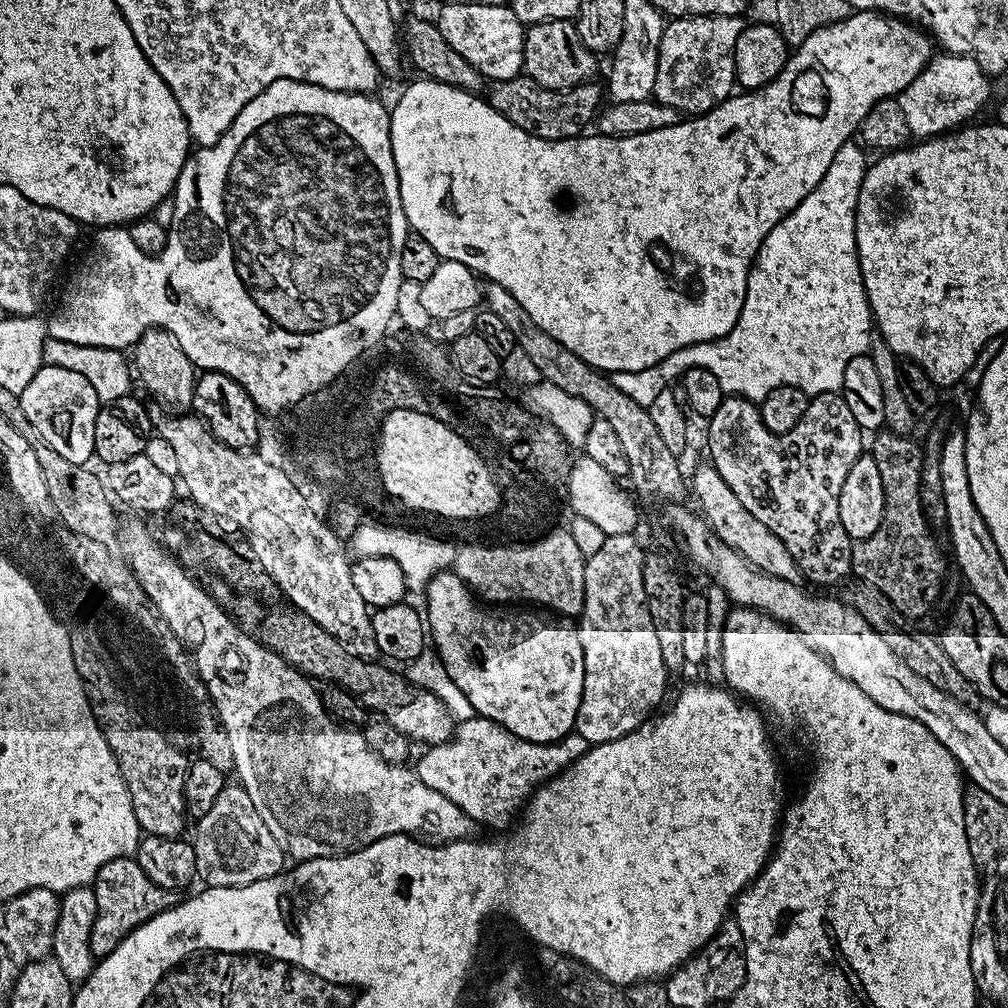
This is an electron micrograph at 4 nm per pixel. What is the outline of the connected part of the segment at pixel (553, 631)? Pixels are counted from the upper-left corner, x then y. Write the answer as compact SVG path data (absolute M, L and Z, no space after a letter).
M445 570L437 572L428 583L426 597L428 596L428 616L426 612L426 628L430 633L430 640L436 643L435 655L440 657L440 661L446 666L446 674L470 698L470 706L477 717L484 717L501 724L510 734L517 735L518 738L528 739L534 743L554 743L571 733L576 727L576 711L582 698L582 686L584 685L584 659L582 658L582 642L580 633L575 627L567 628L564 624L524 624L520 628L520 620L504 606L485 606L474 599L474 593L464 585L458 578L455 571Z

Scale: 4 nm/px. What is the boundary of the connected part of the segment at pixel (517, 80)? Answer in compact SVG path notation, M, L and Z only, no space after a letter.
M518 75L509 80L493 80L487 85L486 99L488 104L498 110L518 130L526 130L526 134L534 134L543 140L568 140L572 136L579 136L584 128L593 123L601 107L602 88L596 82L585 82L577 88L570 88L563 92L555 92L546 86L538 86L526 75Z

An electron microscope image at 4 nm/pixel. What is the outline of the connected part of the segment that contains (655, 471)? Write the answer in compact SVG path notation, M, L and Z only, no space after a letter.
M491 282L485 283L482 288L482 304L487 311L498 314L498 318L506 322L510 334L514 334L516 348L524 351L524 356L528 359L525 361L538 370L541 381L553 383L566 394L581 399L592 408L599 419L610 422L610 427L618 434L618 442L625 451L628 480L640 493L648 496L669 497L672 502L677 501L674 499L684 494L687 495L688 484L680 468L681 461L665 445L646 408L612 387L597 369L591 368L586 361L578 358L578 354L566 350L562 342L550 338L550 334L546 334L546 330L539 328L530 318L530 314L522 310L518 298L514 298L514 294L506 290L506 286L498 286Z

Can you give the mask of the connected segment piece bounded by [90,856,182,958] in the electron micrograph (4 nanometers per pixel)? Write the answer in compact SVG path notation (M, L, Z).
M119 856L106 862L106 866L98 870L94 891L96 917L90 930L90 950L96 958L111 954L135 928L142 926L150 918L162 914L168 908L175 908L182 899L179 891L150 882L150 878L142 874L142 866L138 866L138 862L132 856Z

